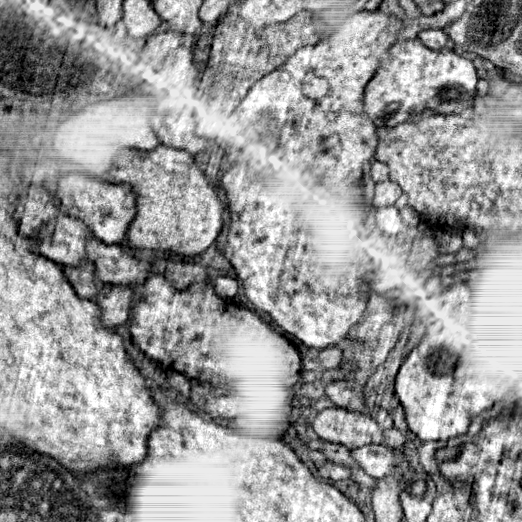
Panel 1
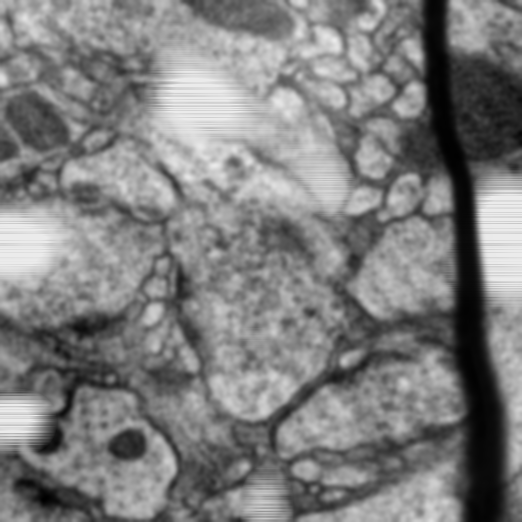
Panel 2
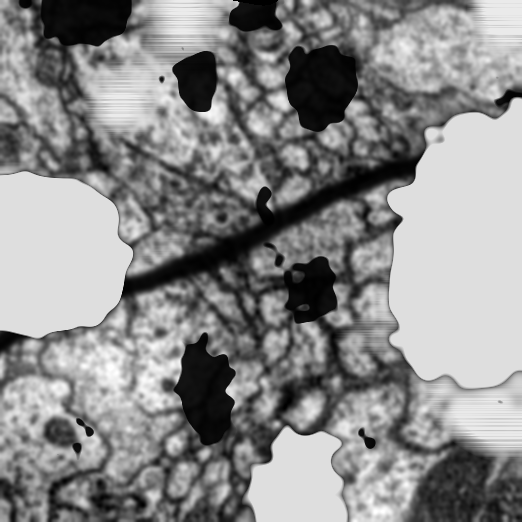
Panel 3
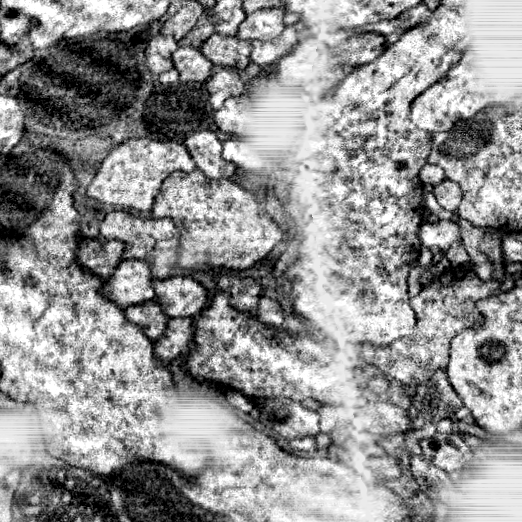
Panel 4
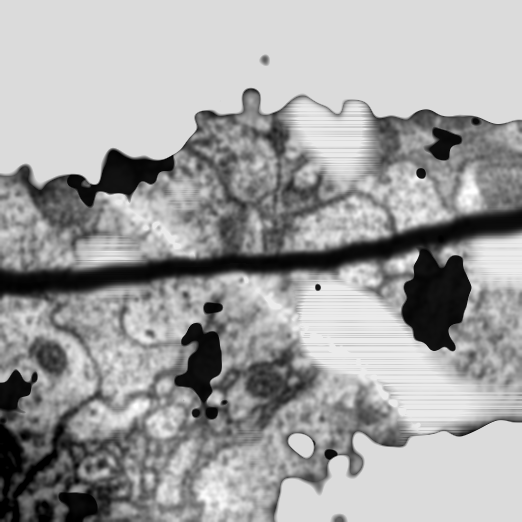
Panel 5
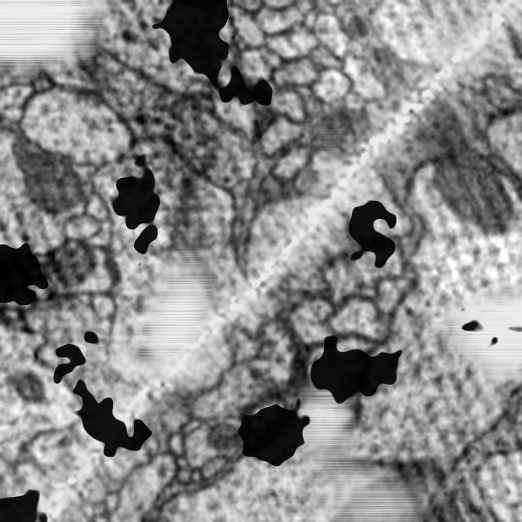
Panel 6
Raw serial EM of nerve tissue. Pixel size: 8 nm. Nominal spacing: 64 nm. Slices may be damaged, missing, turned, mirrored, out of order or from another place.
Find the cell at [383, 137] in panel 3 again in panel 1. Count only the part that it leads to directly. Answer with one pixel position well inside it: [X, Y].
[111, 3]

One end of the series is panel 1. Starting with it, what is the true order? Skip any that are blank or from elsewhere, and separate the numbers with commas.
1, 2, 4, 5, 6, 3

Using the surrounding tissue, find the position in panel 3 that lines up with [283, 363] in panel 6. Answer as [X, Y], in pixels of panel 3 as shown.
[318, 354]

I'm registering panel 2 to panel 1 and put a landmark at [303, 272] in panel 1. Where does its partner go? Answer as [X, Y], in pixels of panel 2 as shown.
[267, 347]

